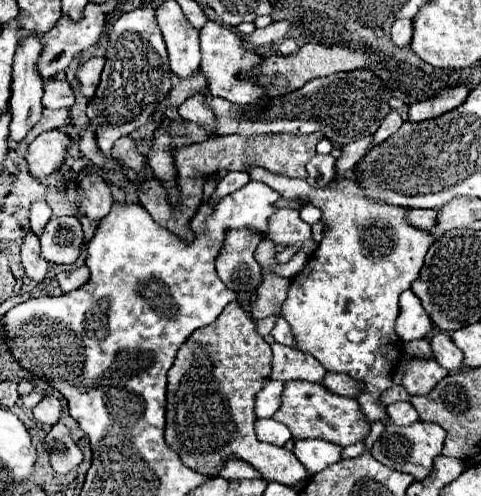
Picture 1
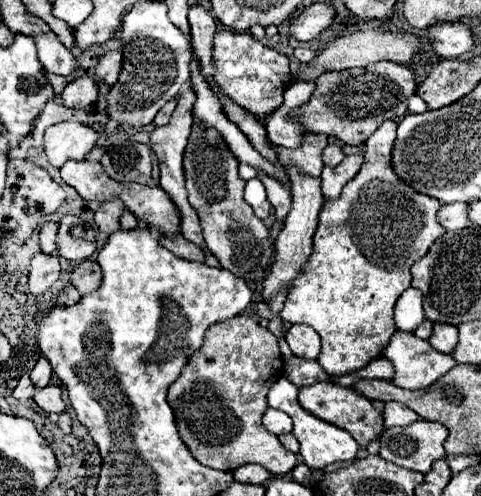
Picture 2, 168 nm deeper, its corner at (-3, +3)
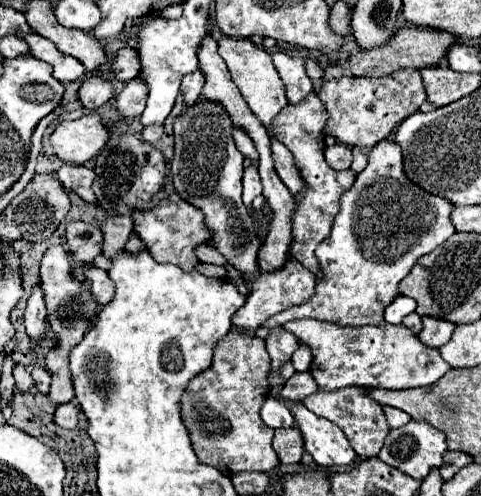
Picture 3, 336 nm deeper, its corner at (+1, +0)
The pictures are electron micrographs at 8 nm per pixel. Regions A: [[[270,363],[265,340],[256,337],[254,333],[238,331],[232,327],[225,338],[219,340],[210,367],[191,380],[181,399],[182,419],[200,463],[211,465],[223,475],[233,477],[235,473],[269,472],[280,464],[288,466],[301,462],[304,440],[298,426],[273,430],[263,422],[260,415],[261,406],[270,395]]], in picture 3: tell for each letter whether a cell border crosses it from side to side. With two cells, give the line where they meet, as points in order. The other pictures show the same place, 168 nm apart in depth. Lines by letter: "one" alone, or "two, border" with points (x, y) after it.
A: two, border (274, 430), (271, 445), (280, 463)

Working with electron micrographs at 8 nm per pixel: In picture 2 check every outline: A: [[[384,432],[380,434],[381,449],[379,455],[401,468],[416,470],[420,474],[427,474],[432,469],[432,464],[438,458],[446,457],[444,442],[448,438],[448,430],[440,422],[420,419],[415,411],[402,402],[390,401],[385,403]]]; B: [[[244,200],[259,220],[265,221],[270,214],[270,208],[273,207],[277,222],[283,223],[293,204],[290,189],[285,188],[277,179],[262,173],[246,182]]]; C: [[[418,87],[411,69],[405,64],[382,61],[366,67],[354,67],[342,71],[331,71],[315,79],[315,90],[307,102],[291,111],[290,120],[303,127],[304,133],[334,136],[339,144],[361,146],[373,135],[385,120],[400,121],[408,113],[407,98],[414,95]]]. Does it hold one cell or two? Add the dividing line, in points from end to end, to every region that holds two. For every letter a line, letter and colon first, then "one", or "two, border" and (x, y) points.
A: two, border (420, 419), (407, 425), (393, 425), (385, 428)
B: two, border (258, 176), (258, 179), (264, 186), (266, 199), (271, 206)
C: one

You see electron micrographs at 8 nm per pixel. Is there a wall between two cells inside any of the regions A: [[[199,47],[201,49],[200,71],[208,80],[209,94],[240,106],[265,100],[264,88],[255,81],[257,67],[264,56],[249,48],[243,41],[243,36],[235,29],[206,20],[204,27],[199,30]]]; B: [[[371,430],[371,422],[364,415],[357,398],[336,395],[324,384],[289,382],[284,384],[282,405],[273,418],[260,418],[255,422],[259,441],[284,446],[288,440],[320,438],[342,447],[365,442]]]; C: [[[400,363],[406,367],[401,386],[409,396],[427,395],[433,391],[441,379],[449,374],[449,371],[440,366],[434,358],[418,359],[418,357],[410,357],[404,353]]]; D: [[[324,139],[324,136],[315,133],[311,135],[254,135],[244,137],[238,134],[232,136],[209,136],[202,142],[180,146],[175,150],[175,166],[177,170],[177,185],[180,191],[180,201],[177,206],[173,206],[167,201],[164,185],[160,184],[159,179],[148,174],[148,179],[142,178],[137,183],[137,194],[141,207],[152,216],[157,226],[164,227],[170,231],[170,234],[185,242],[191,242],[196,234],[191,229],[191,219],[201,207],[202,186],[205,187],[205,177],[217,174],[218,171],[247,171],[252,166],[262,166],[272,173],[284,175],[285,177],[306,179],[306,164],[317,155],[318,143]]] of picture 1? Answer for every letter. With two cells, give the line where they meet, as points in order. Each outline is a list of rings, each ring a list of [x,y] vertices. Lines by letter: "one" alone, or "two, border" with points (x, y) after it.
A: one
B: two, border (273, 418), (278, 419), (289, 430), (292, 438)
C: one
D: one

